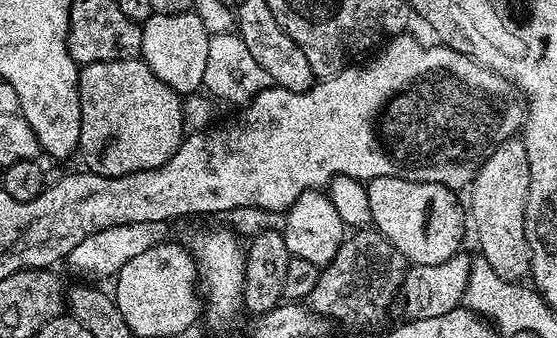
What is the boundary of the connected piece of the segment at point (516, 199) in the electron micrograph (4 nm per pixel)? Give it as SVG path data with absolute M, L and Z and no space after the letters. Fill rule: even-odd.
M524 140L501 142L477 168L477 174L468 186L468 193L467 213L471 218L472 232L473 229L477 232L477 241L481 244L480 256L491 263L495 275L502 282L528 278L531 270L525 234L525 208L529 194L529 164Z

